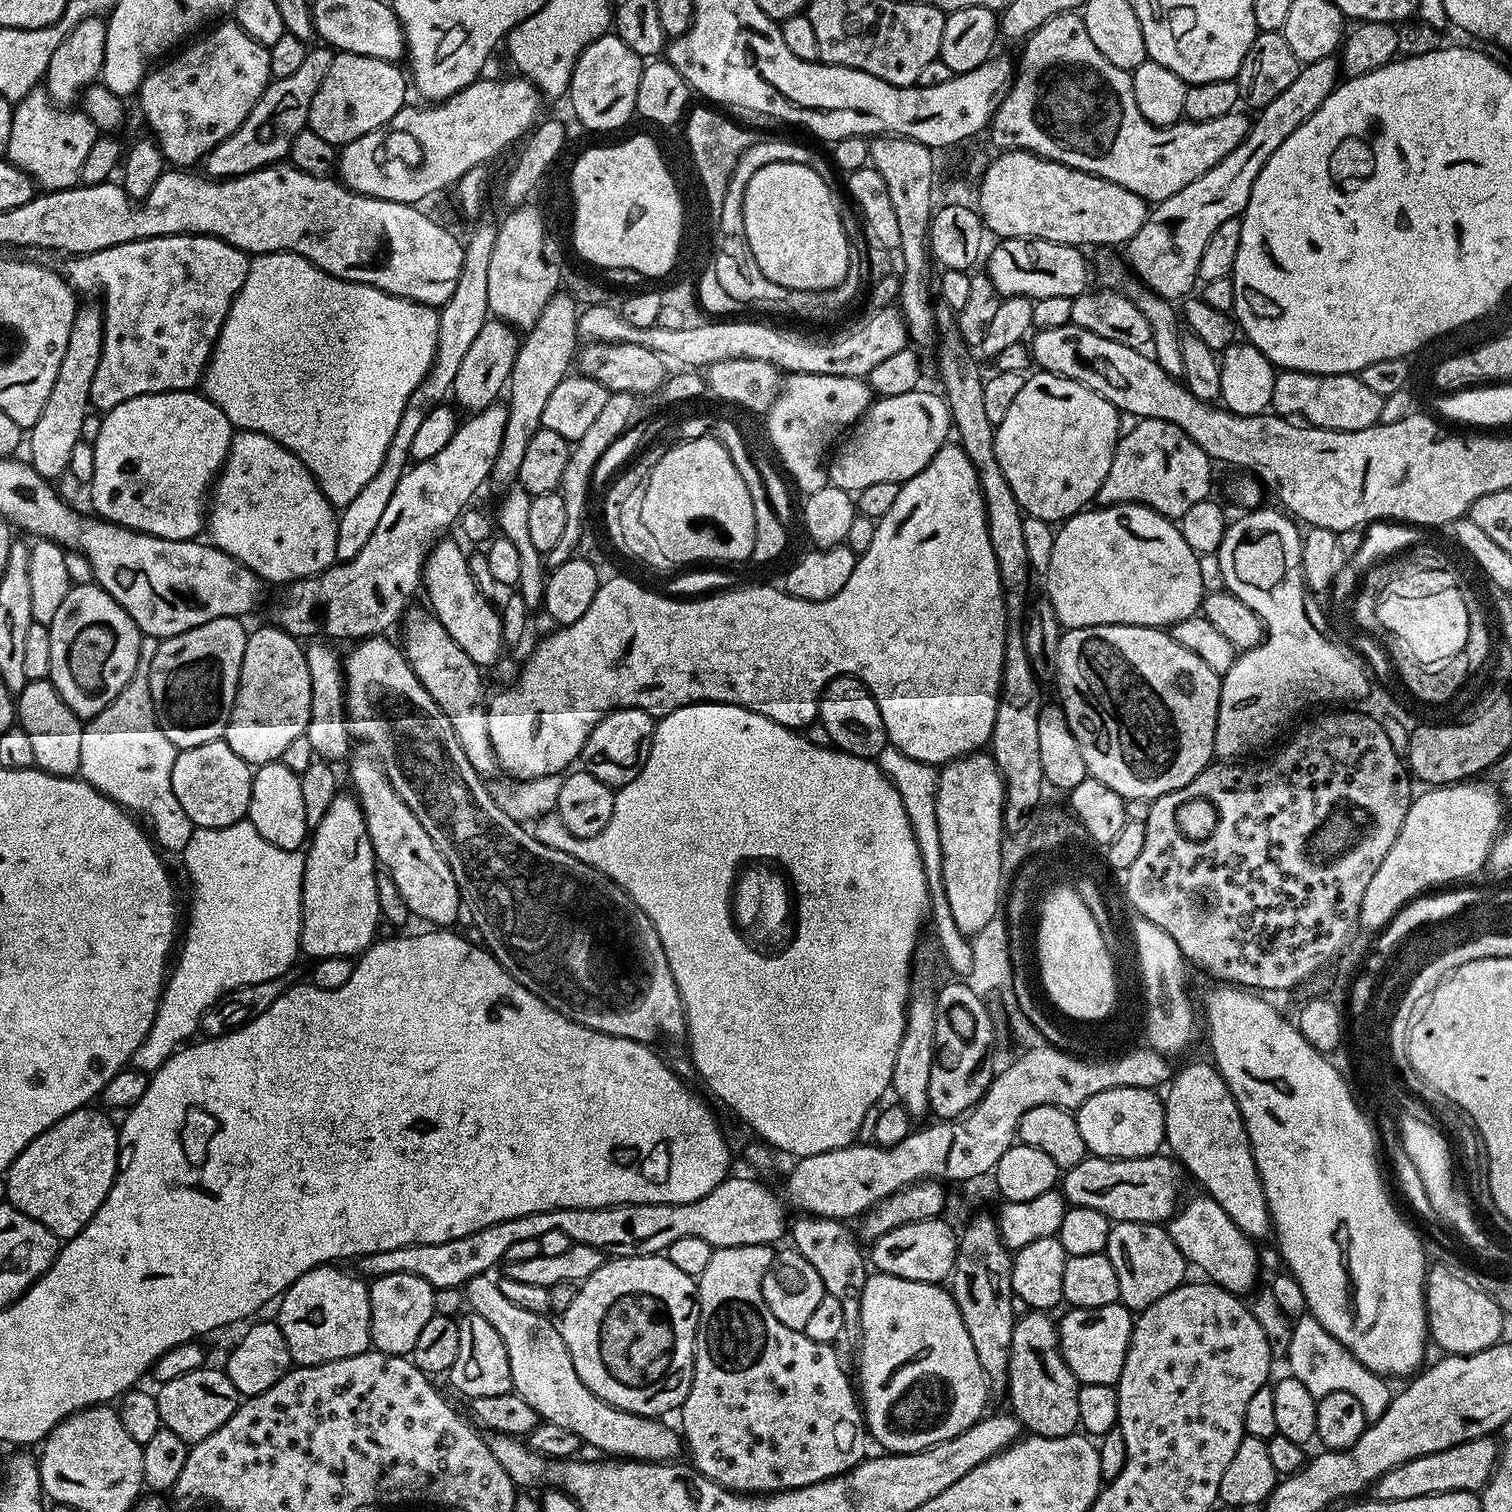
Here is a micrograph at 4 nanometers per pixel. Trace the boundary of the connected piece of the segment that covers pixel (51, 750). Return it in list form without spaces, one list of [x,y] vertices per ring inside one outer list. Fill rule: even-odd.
[[[30,680],[15,697],[15,702],[16,718],[30,738],[36,767],[55,776],[76,776],[82,762],[84,724],[74,710],[62,702],[62,694],[58,694],[51,680]]]

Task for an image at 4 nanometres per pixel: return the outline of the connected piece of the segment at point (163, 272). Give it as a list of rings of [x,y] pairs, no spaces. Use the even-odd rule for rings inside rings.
[[[159,236],[158,238],[146,238],[145,240],[131,240],[118,246],[110,246],[106,250],[87,252],[84,256],[72,256],[62,267],[62,275],[73,290],[77,293],[104,292],[102,307],[104,310],[104,345],[102,346],[102,358],[98,362],[98,374],[94,374],[94,382],[90,382],[91,407],[100,408],[101,413],[109,412],[114,406],[122,402],[130,402],[130,398],[138,398],[142,394],[151,392],[187,392],[195,389],[201,383],[204,369],[208,367],[208,359],[216,345],[218,334],[226,322],[226,314],[238,294],[242,290],[242,282],[246,282],[249,253],[238,250],[226,242],[222,242],[213,236]]]

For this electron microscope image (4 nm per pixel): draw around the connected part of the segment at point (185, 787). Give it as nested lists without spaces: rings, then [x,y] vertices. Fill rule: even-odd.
[[[224,739],[206,742],[206,746],[182,748],[176,753],[172,785],[174,798],[182,802],[182,810],[198,828],[225,828],[248,815],[253,765],[248,764]]]

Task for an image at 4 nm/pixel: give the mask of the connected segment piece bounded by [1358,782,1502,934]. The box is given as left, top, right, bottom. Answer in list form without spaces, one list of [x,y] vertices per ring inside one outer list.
[[[1461,782],[1459,784],[1445,784],[1443,786],[1432,786],[1424,793],[1417,795],[1412,801],[1410,810],[1406,814],[1406,818],[1402,822],[1402,826],[1398,830],[1398,838],[1394,838],[1394,846],[1390,846],[1390,850],[1386,850],[1386,858],[1382,858],[1382,866],[1378,866],[1378,870],[1374,870],[1374,878],[1370,878],[1370,886],[1366,886],[1366,894],[1362,894],[1362,906],[1360,907],[1360,918],[1358,921],[1359,927],[1362,929],[1369,928],[1372,934],[1379,933],[1391,922],[1393,918],[1419,897],[1421,894],[1427,893],[1429,890],[1435,889],[1435,884],[1446,884],[1448,886],[1451,880],[1464,880],[1467,876],[1472,876],[1481,867],[1485,867],[1488,861],[1488,855],[1491,852],[1492,843],[1500,835],[1502,829],[1502,819],[1500,820],[1500,808],[1502,809],[1502,797],[1495,787],[1489,786],[1487,788],[1484,784],[1476,784],[1480,782]]]

